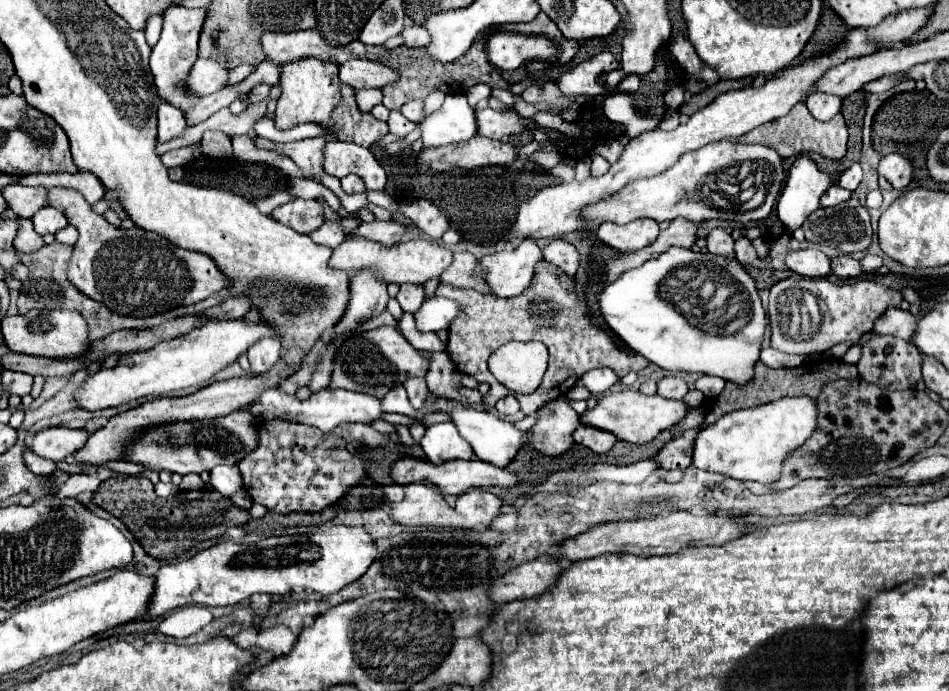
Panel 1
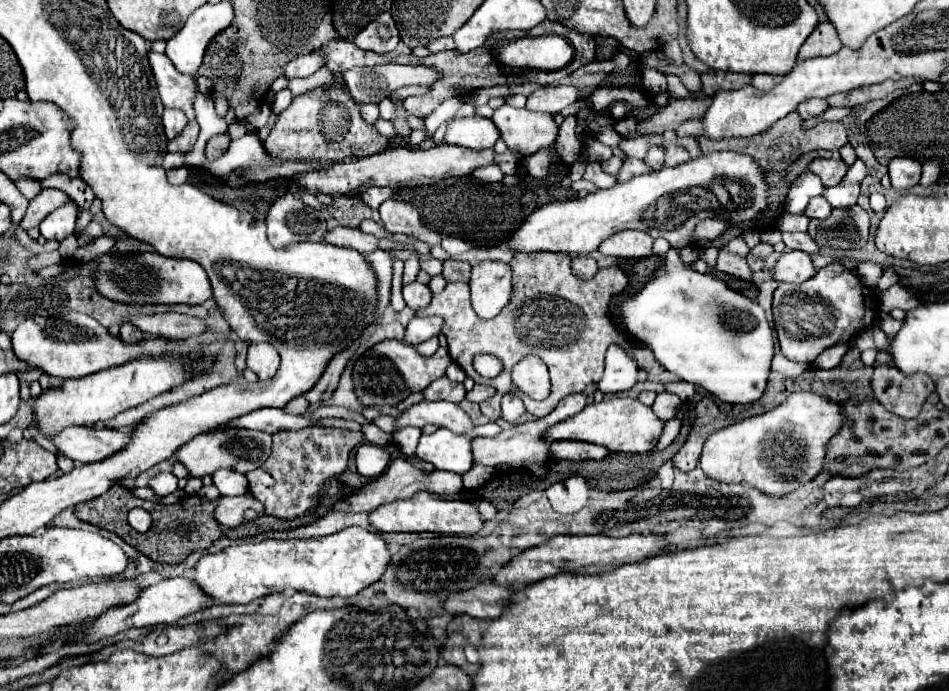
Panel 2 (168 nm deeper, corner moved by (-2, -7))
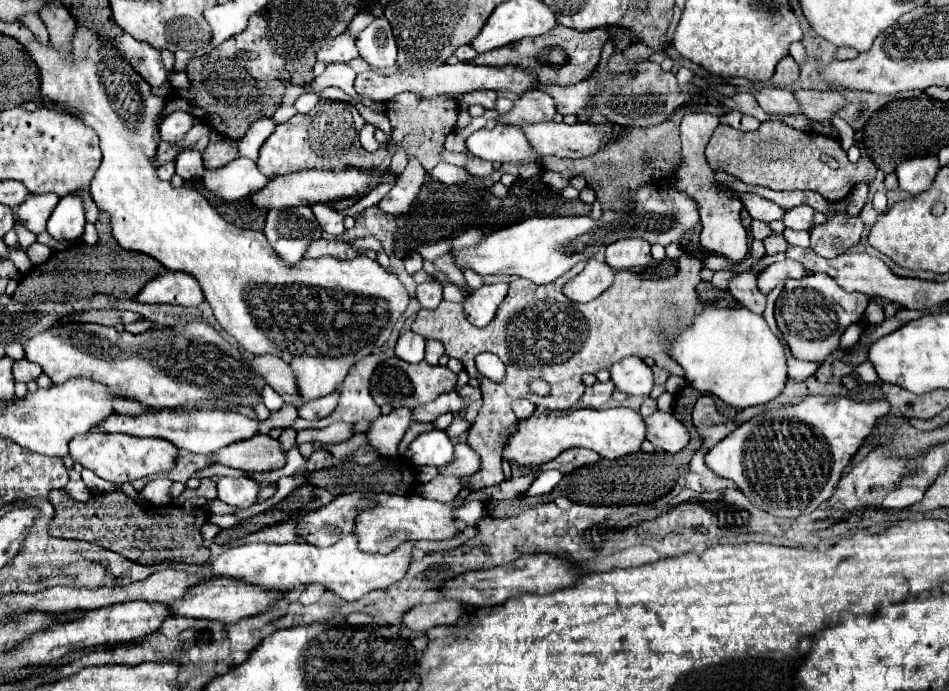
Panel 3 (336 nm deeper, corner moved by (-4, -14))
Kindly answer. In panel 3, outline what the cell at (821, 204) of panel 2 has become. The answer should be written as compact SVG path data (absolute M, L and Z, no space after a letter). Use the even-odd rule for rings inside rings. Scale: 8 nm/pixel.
M806 204L796 206L784 214L784 224L786 228L792 228L792 230L810 230L814 226L814 214L816 210Z

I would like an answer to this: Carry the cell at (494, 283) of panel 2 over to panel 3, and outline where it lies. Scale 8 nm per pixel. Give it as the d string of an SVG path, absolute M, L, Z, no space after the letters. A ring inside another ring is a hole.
M504 282L482 284L478 290L468 294L464 300L464 310L466 310L468 320L478 328L488 326L498 310L498 306L506 298L506 294L508 294L508 284L504 284Z

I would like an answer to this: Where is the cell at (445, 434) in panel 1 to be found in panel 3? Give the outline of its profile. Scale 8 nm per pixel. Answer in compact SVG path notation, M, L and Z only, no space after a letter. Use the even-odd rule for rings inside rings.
M430 430L420 434L404 454L416 466L446 466L454 460L454 444L442 430Z

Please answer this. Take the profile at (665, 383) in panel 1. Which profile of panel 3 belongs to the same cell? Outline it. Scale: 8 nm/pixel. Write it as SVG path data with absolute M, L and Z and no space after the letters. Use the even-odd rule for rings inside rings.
M656 410L652 416L644 418L646 426L648 426L648 440L658 448L658 450L664 450L664 452L670 452L670 454L676 454L678 450L682 450L690 436L684 428L682 422L678 422L672 412L662 412L662 410Z

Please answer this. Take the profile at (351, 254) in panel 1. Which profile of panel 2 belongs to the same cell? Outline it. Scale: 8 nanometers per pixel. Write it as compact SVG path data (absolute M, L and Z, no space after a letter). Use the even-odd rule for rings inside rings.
M422 257L420 269L424 269L428 275L440 275L442 273L442 261L438 261L434 257Z

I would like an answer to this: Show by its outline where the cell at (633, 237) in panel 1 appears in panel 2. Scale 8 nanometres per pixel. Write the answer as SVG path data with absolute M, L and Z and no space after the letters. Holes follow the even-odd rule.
M620 231L600 245L600 253L618 259L640 259L652 255L652 237L644 231Z

